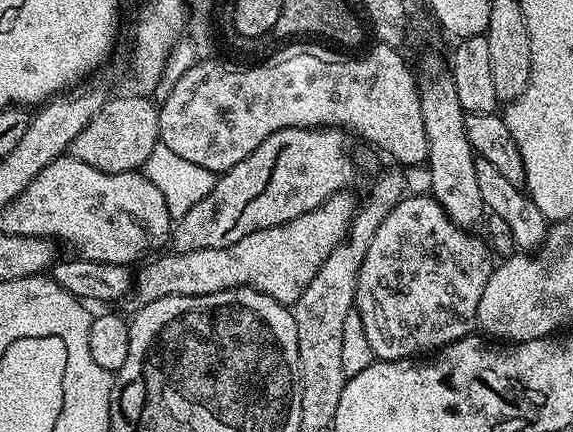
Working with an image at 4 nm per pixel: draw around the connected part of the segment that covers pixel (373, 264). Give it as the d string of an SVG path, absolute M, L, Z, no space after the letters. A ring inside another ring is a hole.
M428 193L425 194L417 194L414 198L406 196L401 199L398 206L391 208L387 220L383 220L383 224L379 224L379 228L371 240L371 248L367 248L367 256L363 256L363 268L359 268L355 309L363 320L363 329L367 332L367 341L370 342L373 349L374 359L382 362L417 360L422 356L432 355L442 346L450 346L451 343L458 342L460 338L470 337L477 326L477 309L479 308L479 300L483 296L483 288L487 288L487 280L495 269L495 262L489 259L489 256L491 257L490 247L480 238L481 243L476 238L476 233L462 230L460 226L454 224L447 216L447 212L443 212L437 199Z

